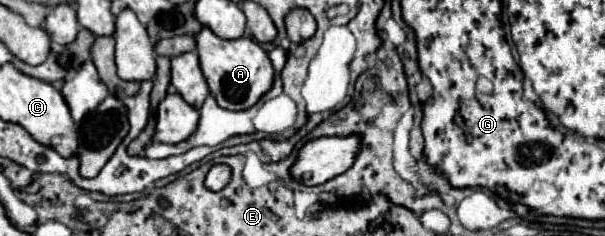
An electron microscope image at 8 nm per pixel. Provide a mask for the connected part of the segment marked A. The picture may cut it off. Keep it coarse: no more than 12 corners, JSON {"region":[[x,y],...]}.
{"region":[[203,27],[197,55],[223,109],[253,107],[273,85],[267,53],[249,37]]}

